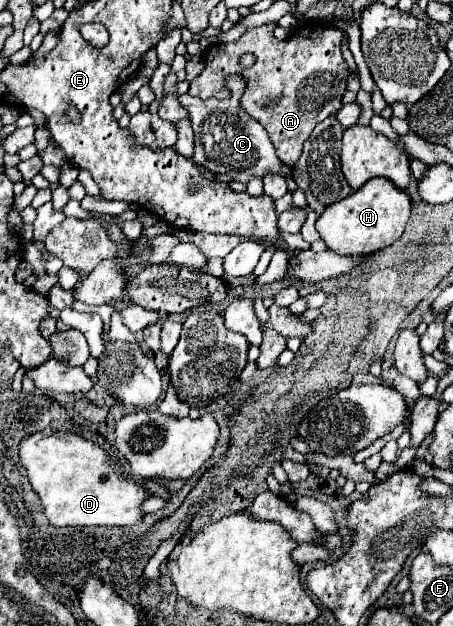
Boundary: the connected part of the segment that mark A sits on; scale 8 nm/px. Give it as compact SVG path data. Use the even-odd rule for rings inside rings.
M318 20L306 22L300 32L286 40L274 36L274 24L252 28L238 42L214 44L204 54L206 66L202 74L190 82L188 94L198 98L230 98L230 92L222 86L222 78L228 74L246 76L248 86L246 100L240 100L242 110L266 128L278 158L288 166L294 166L302 154L304 140L312 134L314 126L342 108L348 74L348 64L340 50L342 38L344 34L340 30ZM248 52L256 56L256 62L250 68L242 68L240 58Z

